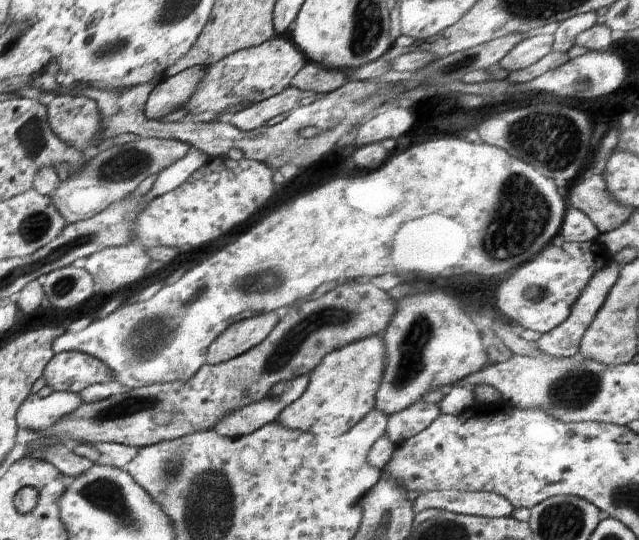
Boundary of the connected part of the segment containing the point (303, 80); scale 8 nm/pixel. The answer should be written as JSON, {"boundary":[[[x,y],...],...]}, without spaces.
{"boundary":[[[309,62],[292,81],[292,85],[302,90],[315,91],[318,94],[328,94],[346,84],[348,79],[343,71],[329,69],[321,64]]]}

